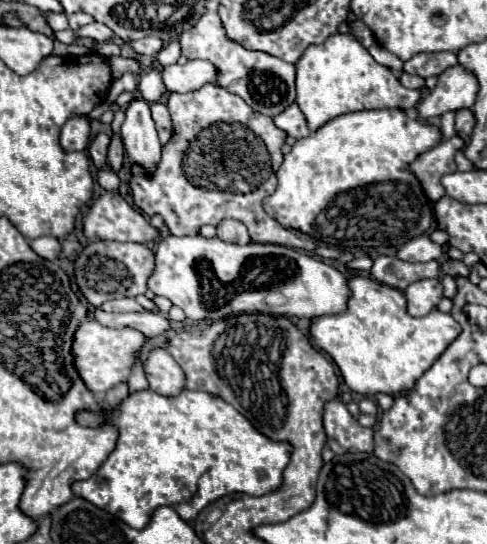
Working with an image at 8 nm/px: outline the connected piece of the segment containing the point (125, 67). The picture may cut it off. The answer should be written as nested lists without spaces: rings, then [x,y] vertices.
[[[109,57],[109,67],[111,67],[111,77],[119,79],[123,73],[139,73],[141,67],[135,59],[123,59],[123,57]]]

